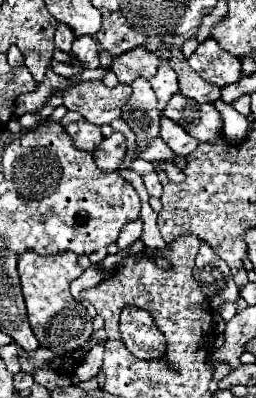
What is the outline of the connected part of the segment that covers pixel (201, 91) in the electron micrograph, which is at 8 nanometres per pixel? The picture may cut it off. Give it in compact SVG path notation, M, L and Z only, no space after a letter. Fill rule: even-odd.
M172 48L172 58L168 60L170 68L178 74L178 86L180 86L180 94L186 98L192 98L200 104L204 102L216 102L220 98L220 88L206 82L204 78L200 78L186 62L186 58L182 56L180 48Z

